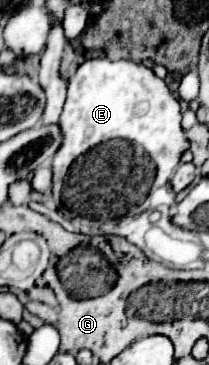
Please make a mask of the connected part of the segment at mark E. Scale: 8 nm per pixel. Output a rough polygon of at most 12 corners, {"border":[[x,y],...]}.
{"border":[[107,57],[69,79],[52,193],[73,159],[127,139],[171,181],[191,141],[153,69]]}

